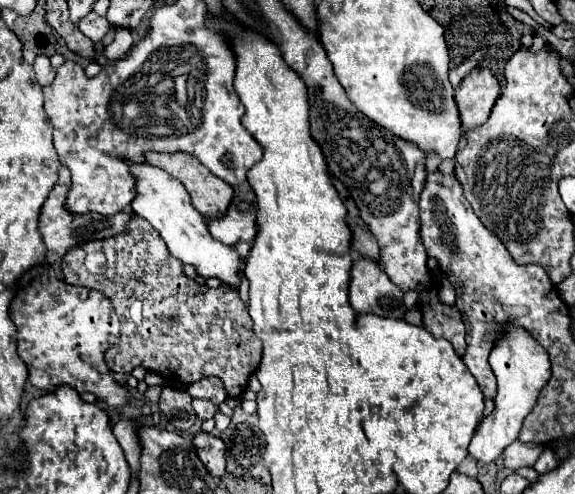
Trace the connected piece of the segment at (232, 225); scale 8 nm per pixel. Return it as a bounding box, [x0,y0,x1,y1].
[207,189,257,245]

